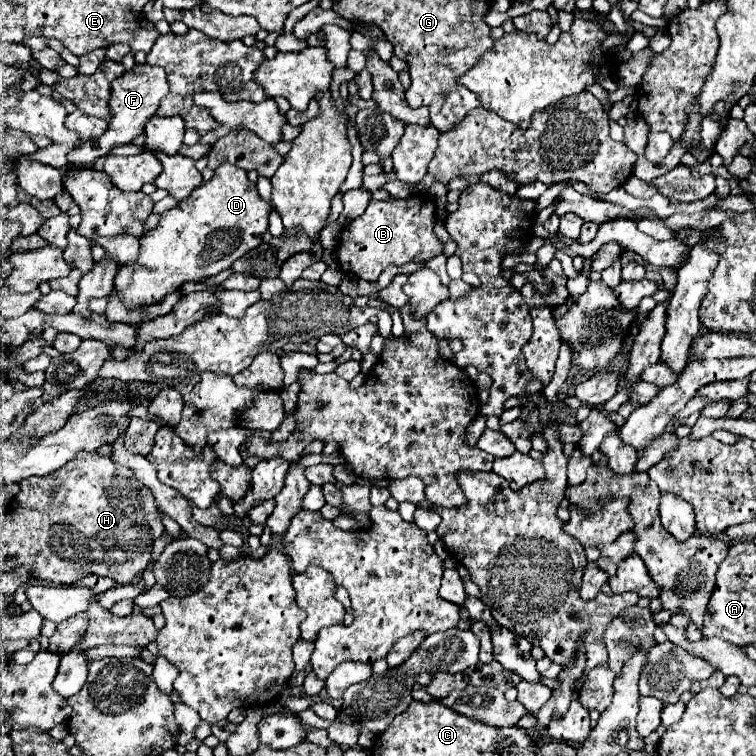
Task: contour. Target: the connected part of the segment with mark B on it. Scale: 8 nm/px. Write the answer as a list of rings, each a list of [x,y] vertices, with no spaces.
[[[419,193],[407,199],[369,201],[367,211],[343,227],[339,243],[335,247],[337,265],[341,271],[359,279],[375,283],[385,267],[401,267],[409,261],[427,261],[443,253],[443,243],[433,233],[435,225],[435,201]]]

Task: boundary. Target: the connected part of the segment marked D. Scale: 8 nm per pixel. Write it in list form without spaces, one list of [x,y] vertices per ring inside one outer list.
[[[229,163],[219,165],[207,183],[193,189],[177,207],[163,211],[155,231],[141,237],[137,261],[121,265],[115,275],[115,293],[127,309],[139,309],[163,301],[165,295],[179,291],[187,281],[199,283],[229,269],[235,259],[261,243],[269,213],[271,205],[259,197],[243,169]]]

